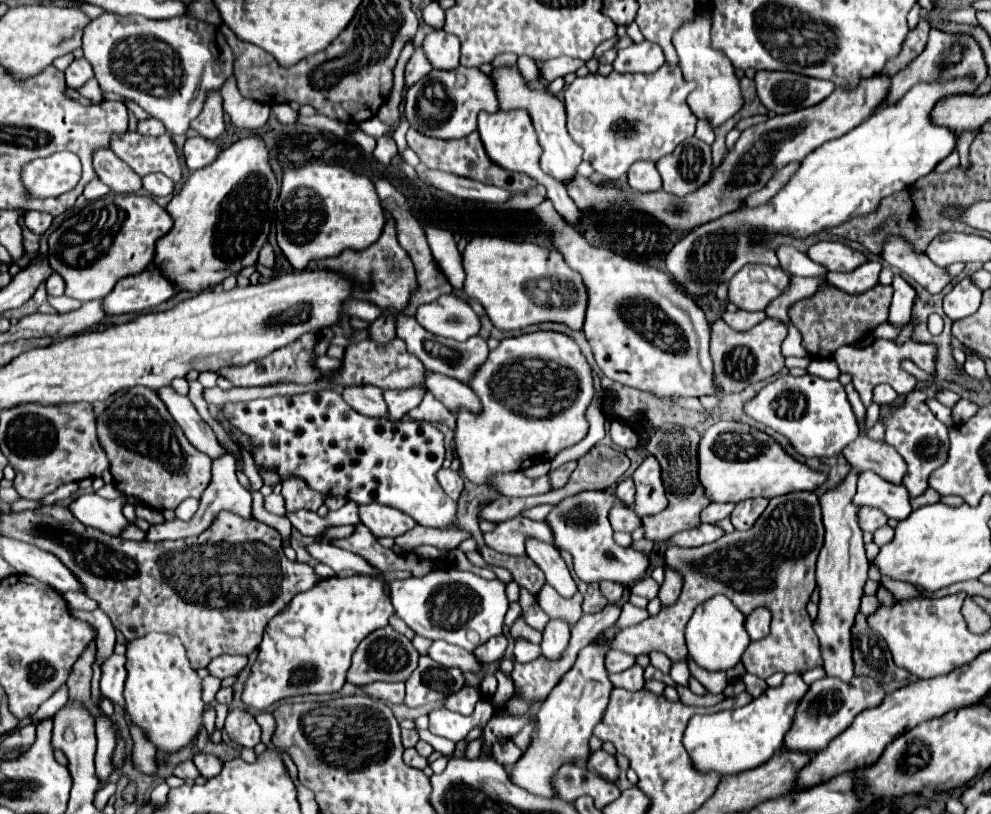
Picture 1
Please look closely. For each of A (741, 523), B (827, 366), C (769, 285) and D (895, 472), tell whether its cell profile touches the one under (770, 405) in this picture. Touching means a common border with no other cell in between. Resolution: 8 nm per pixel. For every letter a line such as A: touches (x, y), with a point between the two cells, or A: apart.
A: apart
B: touches (820, 377)
C: apart
D: touches (849, 443)

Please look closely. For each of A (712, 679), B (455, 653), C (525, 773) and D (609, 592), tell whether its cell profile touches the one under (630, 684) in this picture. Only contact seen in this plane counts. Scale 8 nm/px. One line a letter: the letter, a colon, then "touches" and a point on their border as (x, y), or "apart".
A: apart
B: apart
C: touches (611, 681)
D: apart

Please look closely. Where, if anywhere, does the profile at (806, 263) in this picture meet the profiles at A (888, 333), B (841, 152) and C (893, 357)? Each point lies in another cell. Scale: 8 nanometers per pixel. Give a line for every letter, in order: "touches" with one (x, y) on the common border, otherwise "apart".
A: apart
B: touches (777, 258)
C: apart

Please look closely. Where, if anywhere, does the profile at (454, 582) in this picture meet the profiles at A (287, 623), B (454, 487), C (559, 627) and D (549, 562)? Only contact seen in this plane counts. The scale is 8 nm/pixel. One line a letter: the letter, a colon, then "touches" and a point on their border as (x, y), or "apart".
A: touches (392, 603)
B: apart
C: apart
D: apart

